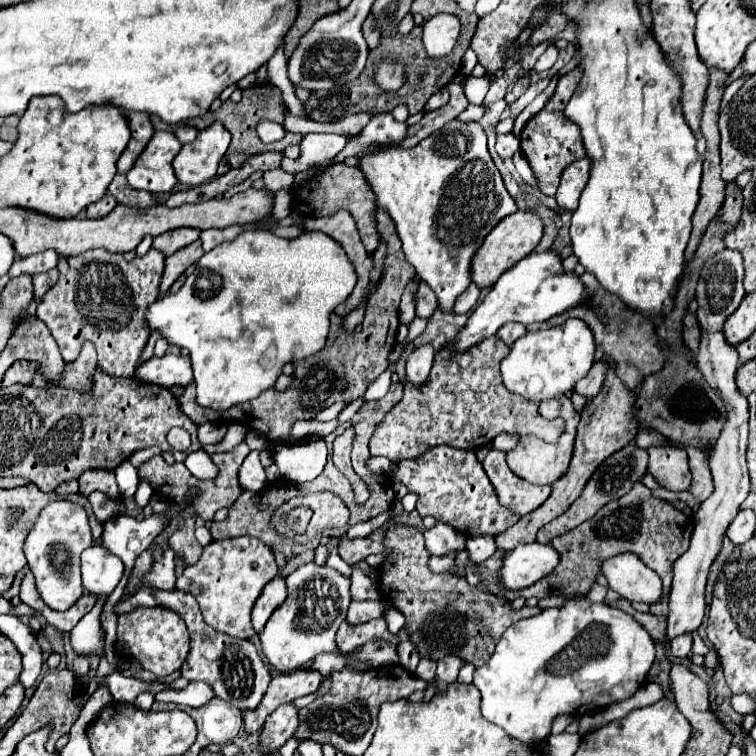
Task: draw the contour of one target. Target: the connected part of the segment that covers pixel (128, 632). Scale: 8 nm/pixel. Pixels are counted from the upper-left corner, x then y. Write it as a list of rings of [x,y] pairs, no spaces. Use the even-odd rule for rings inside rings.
[[[139,606],[129,614],[117,616],[117,642],[115,652],[119,658],[133,658],[141,664],[143,670],[153,672],[155,676],[169,676],[181,668],[189,654],[189,634],[185,622],[167,608],[145,608]]]

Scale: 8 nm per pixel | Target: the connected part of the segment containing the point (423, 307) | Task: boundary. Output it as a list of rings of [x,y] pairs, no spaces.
[[[419,282],[419,290],[417,290],[417,316],[429,320],[437,308],[439,308],[439,302],[437,302],[435,292],[429,286],[425,286],[425,282]]]

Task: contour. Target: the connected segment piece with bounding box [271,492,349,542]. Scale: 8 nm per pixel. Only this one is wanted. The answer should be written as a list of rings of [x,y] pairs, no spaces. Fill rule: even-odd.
[[[319,492],[319,494],[311,494],[311,496],[297,496],[295,500],[283,504],[277,512],[281,512],[283,522],[271,522],[271,526],[279,534],[299,542],[306,542],[309,538],[316,536],[317,532],[325,530],[325,528],[341,528],[349,520],[347,506],[335,494],[327,494],[327,492]],[[297,506],[307,506],[307,508],[311,508],[313,511],[313,518],[311,518],[303,535],[295,534],[291,527],[286,524],[285,520],[287,514],[293,508],[297,508]]]

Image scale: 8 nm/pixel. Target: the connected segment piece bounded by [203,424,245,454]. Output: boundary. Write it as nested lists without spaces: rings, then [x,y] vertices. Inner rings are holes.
[[[231,424],[223,442],[203,446],[203,450],[205,450],[207,454],[213,454],[213,452],[229,452],[229,450],[233,450],[233,448],[243,440],[243,436],[245,436],[245,426],[241,426],[241,424]]]

